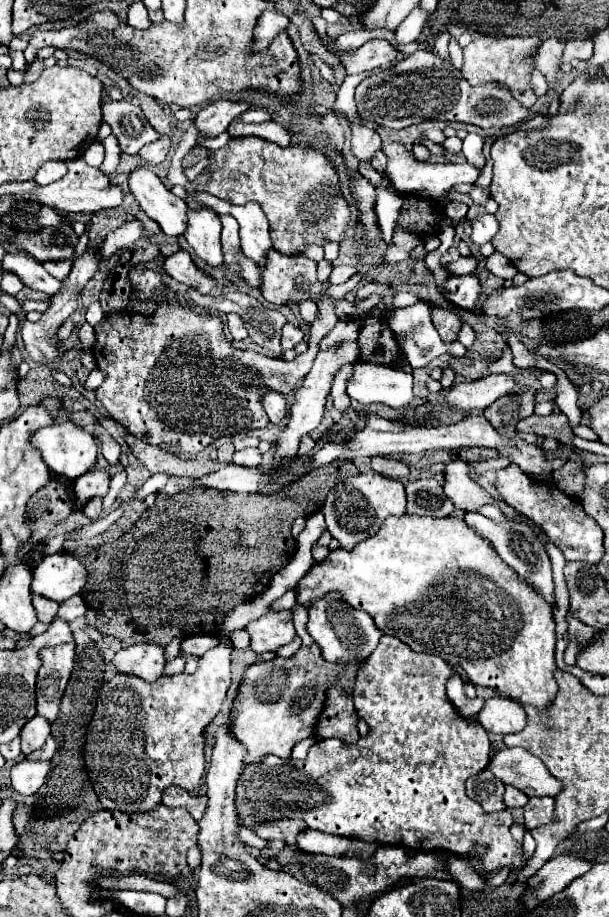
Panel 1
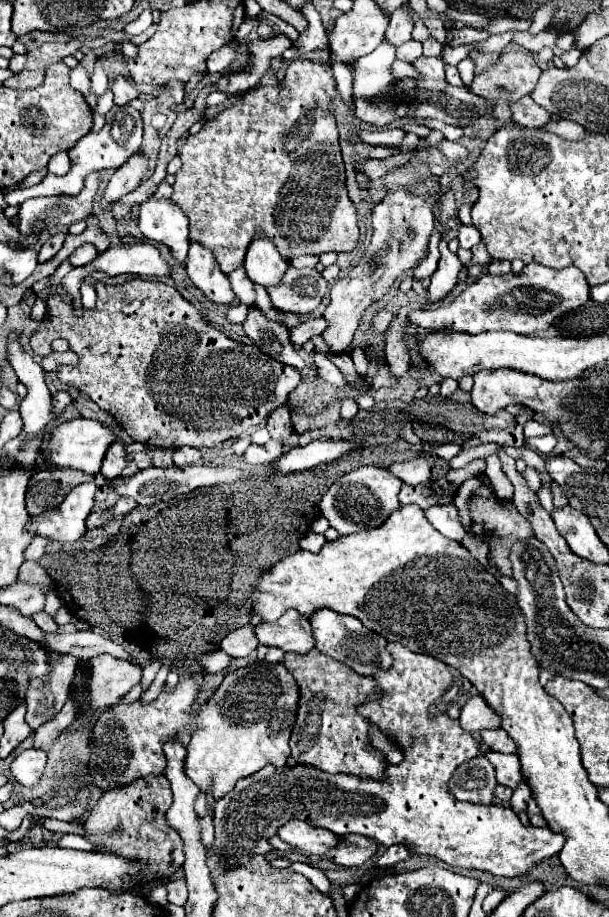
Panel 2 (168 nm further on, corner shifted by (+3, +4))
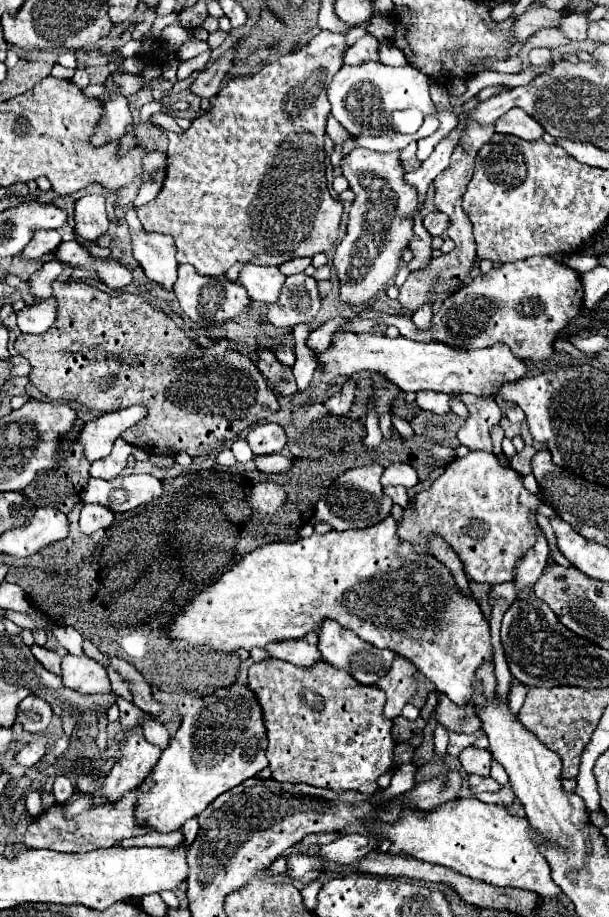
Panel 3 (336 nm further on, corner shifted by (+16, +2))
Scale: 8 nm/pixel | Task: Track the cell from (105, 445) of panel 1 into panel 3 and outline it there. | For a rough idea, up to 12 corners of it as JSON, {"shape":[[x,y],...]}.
{"shape":[[122,438],[104,460],[92,462],[92,478],[120,476],[132,446]]}

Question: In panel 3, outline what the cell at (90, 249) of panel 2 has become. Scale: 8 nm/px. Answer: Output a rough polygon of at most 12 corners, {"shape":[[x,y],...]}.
{"shape":[[60,260],[46,262],[30,276],[38,300],[52,296],[52,282],[62,274]]}

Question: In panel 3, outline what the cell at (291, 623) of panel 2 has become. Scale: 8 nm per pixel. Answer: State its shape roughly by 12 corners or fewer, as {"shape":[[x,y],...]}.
{"shape":[[316,634],[268,644],[272,658],[298,666],[322,660]]}

